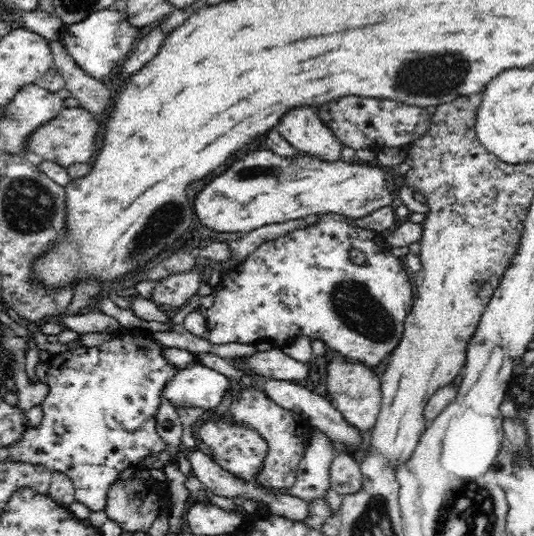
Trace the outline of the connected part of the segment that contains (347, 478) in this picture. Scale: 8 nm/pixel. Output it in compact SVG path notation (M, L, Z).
M352 453L336 454L330 464L330 488L343 497L359 492L363 486L363 475L359 458Z

